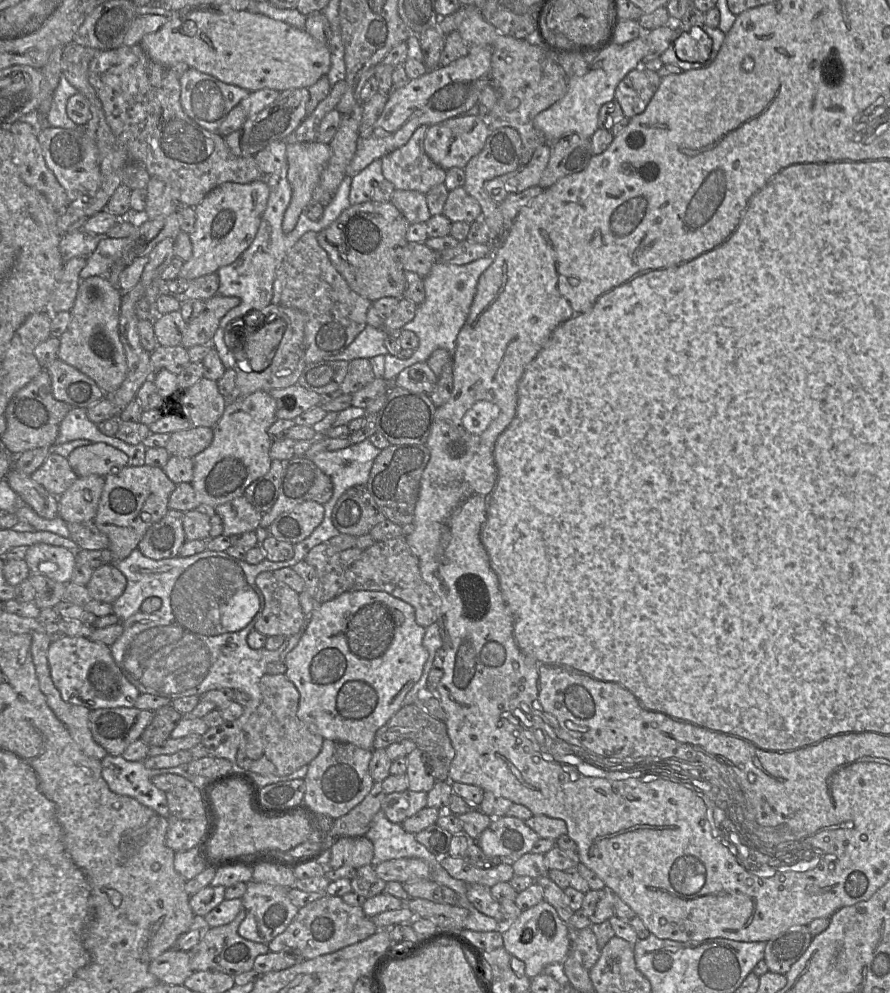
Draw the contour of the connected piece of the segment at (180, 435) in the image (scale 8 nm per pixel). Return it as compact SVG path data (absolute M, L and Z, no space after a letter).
M192 426L170 434L165 448L171 455L194 458L212 443L213 436L213 428Z

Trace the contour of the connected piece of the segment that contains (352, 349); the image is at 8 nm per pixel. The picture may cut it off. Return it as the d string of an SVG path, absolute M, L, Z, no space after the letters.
M367 325L343 352L331 359L350 362L358 358L370 359L379 355L385 356L389 354L385 346L385 339L388 335L389 332L385 329Z

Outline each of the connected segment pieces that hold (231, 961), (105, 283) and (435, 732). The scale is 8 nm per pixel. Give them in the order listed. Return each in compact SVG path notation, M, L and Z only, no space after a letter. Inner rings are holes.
M243 908L237 916L228 924L210 927L202 940L200 940L189 952L190 964L195 971L219 971L232 976L253 969L255 958L261 954L268 953L268 944L250 941L241 937L238 928L246 917L246 910Z
M102 275L81 280L70 311L70 323L59 337L58 359L94 380L106 395L111 395L120 387L128 372L127 357L119 331L122 293Z
M421 703L406 705L377 730L373 745L374 749L386 749L391 744L406 739L415 742L430 759L430 770L436 781L450 781L449 772L455 757L455 749L447 733L445 722L431 716Z

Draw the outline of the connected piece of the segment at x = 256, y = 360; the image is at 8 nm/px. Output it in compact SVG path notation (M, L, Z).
M283 318L267 322L264 326L255 330L247 328L245 336L246 359L255 372L261 372L271 364L283 334L286 322Z

